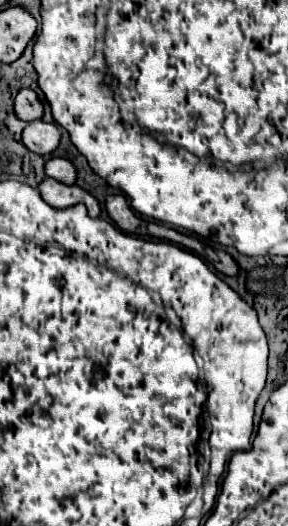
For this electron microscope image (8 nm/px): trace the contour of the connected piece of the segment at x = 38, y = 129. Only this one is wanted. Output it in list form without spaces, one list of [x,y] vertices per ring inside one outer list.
[[[30,122],[22,132],[24,146],[34,154],[50,154],[60,144],[60,130],[54,122]]]

